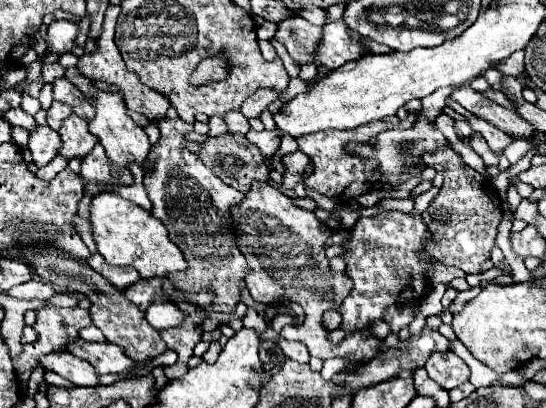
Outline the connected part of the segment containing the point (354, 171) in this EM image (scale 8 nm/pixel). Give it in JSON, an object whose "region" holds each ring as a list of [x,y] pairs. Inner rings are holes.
{"region":[[[411,114],[405,120],[399,120],[396,116],[391,116],[383,120],[375,120],[369,124],[361,125],[349,131],[325,130],[297,138],[299,148],[313,160],[313,166],[315,166],[313,174],[307,178],[309,180],[309,188],[315,190],[315,192],[319,192],[319,194],[323,194],[323,196],[327,196],[327,198],[339,198],[343,194],[343,190],[351,182],[375,183],[378,180],[378,176],[371,172],[377,172],[377,162],[363,162],[361,158],[351,158],[349,154],[345,154],[343,146],[347,142],[373,142],[375,140],[375,134],[379,134],[381,130],[409,129],[417,118],[417,114]]]}

